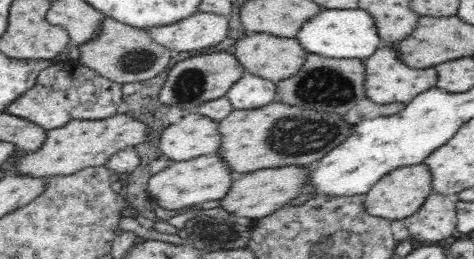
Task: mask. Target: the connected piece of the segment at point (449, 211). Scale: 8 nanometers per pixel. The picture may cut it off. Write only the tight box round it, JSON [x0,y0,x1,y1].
[403,194,457,241]

